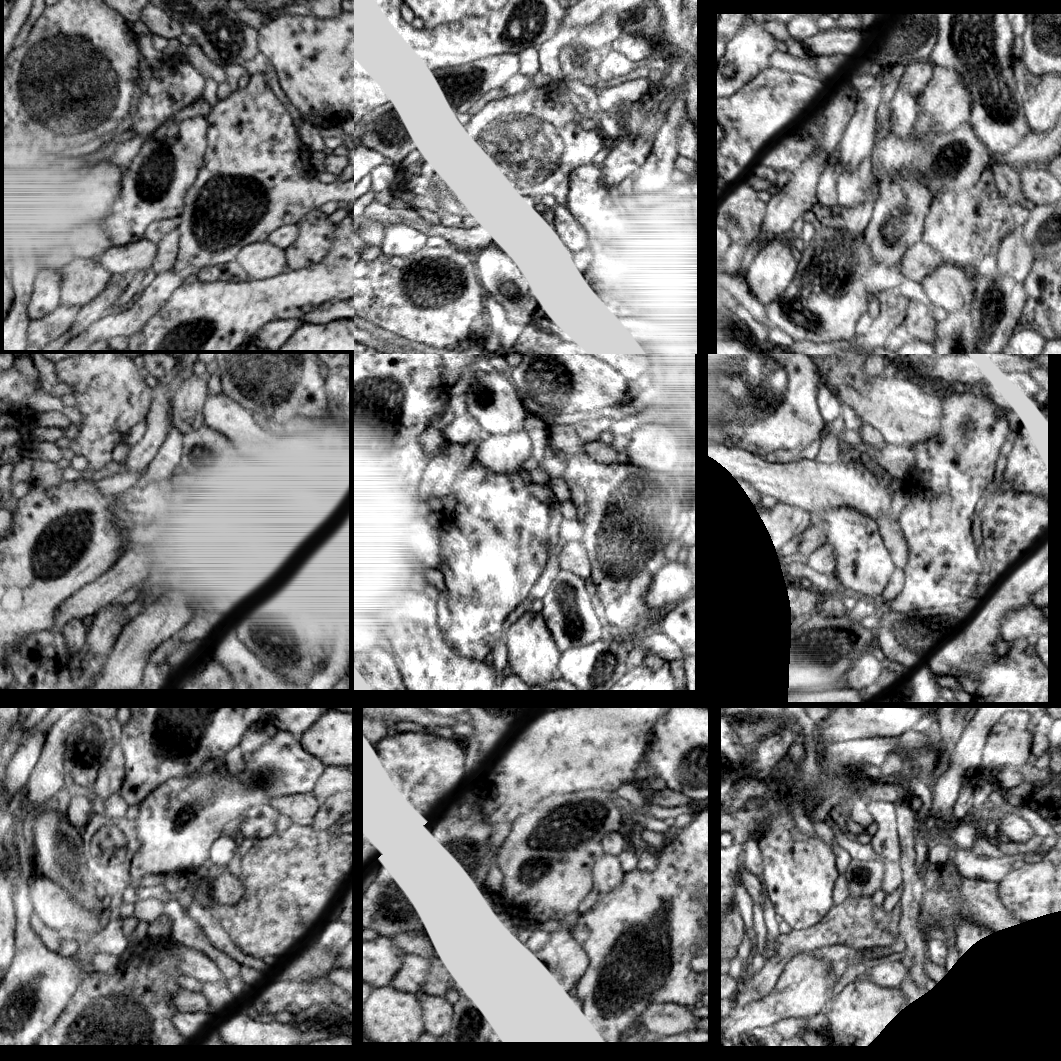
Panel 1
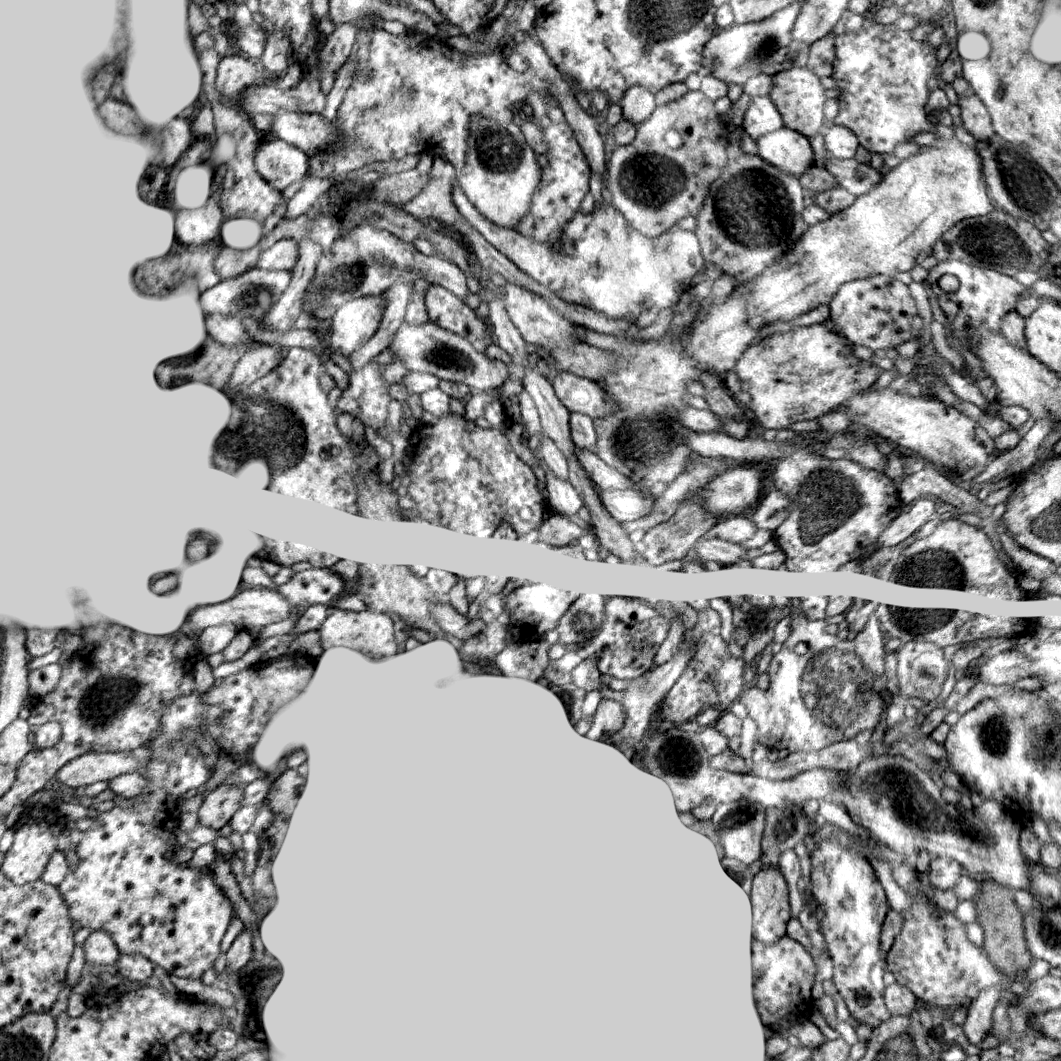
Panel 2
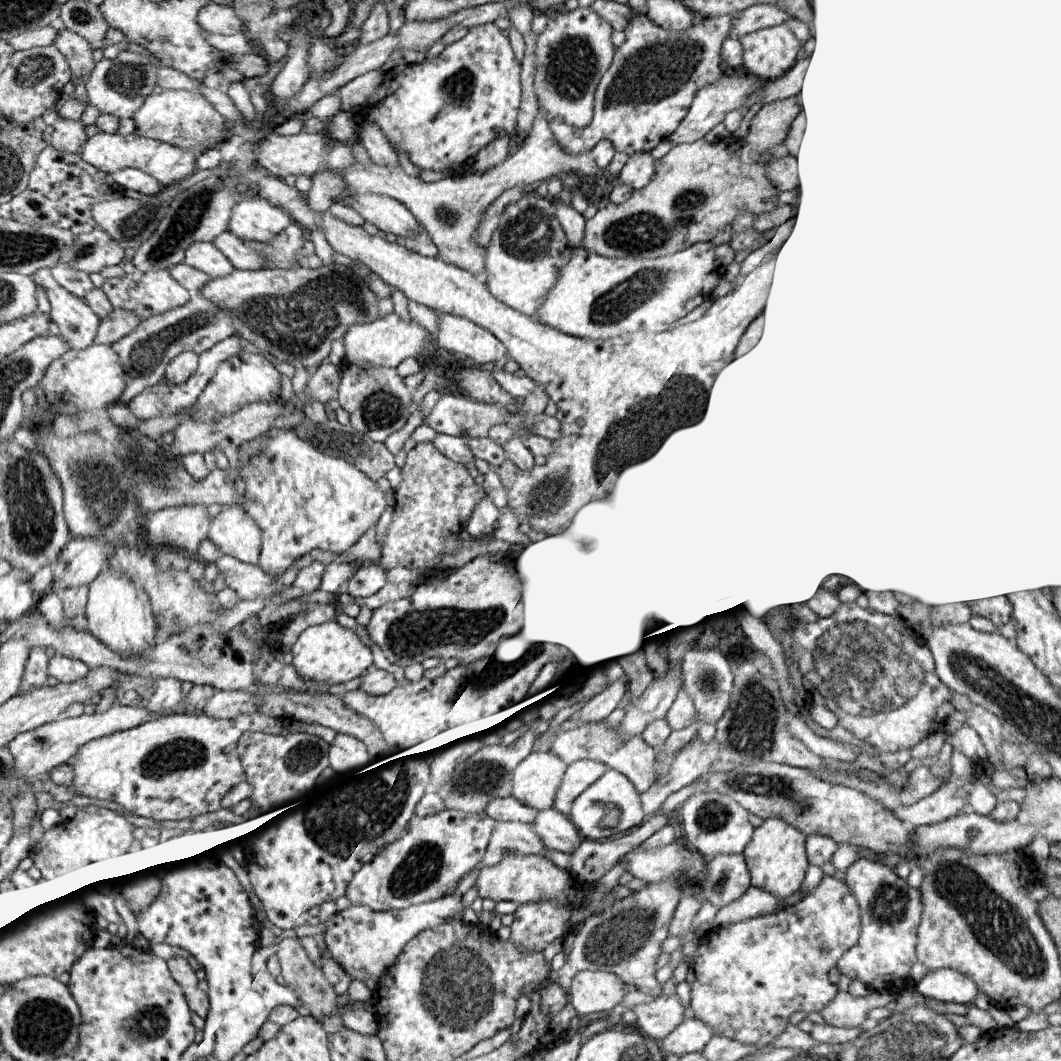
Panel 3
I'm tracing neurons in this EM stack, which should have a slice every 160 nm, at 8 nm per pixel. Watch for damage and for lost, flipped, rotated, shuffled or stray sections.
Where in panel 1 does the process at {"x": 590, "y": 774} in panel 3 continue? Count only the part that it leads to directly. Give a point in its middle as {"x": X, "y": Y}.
{"x": 45, "y": 289}

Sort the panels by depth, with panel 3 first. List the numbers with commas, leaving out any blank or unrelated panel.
3, 1, 2

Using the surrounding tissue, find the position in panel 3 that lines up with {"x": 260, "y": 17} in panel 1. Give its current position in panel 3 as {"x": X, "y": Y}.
{"x": 240, "y": 981}

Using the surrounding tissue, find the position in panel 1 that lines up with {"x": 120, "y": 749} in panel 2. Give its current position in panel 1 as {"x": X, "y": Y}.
{"x": 102, "y": 503}

